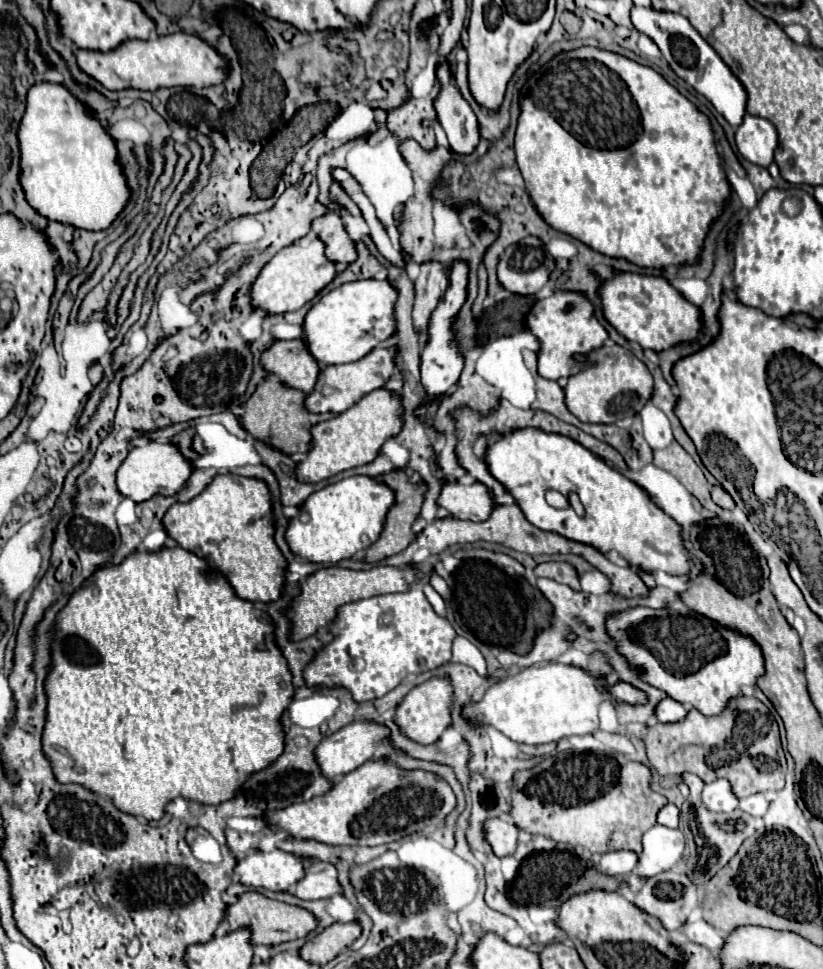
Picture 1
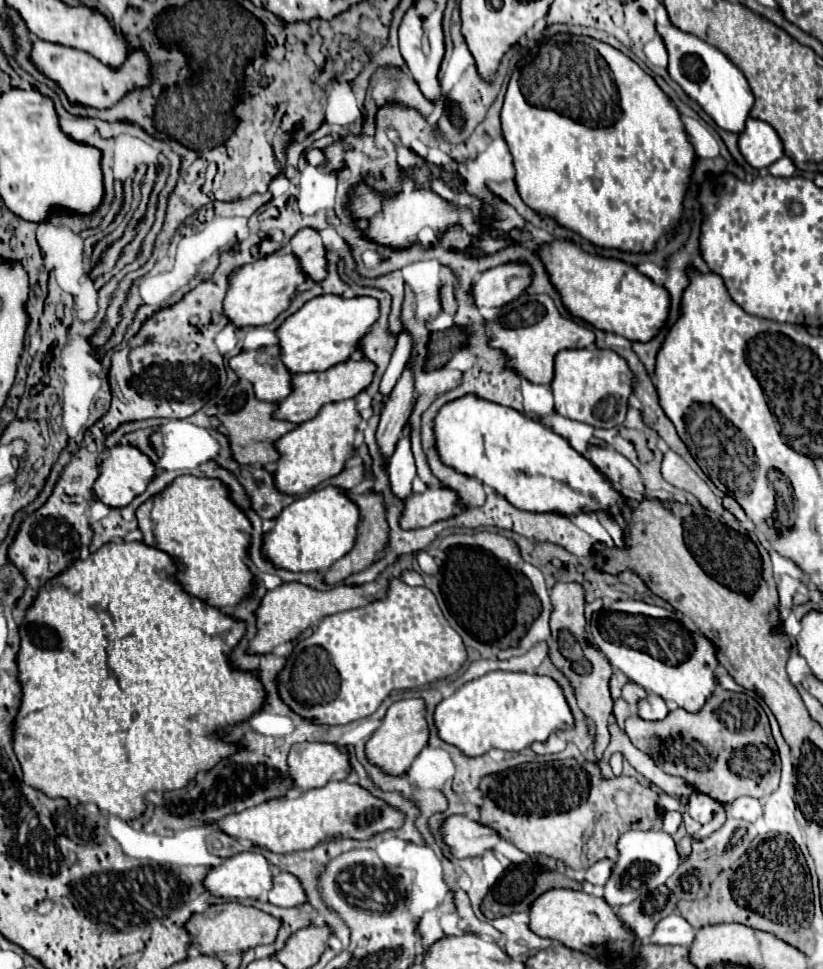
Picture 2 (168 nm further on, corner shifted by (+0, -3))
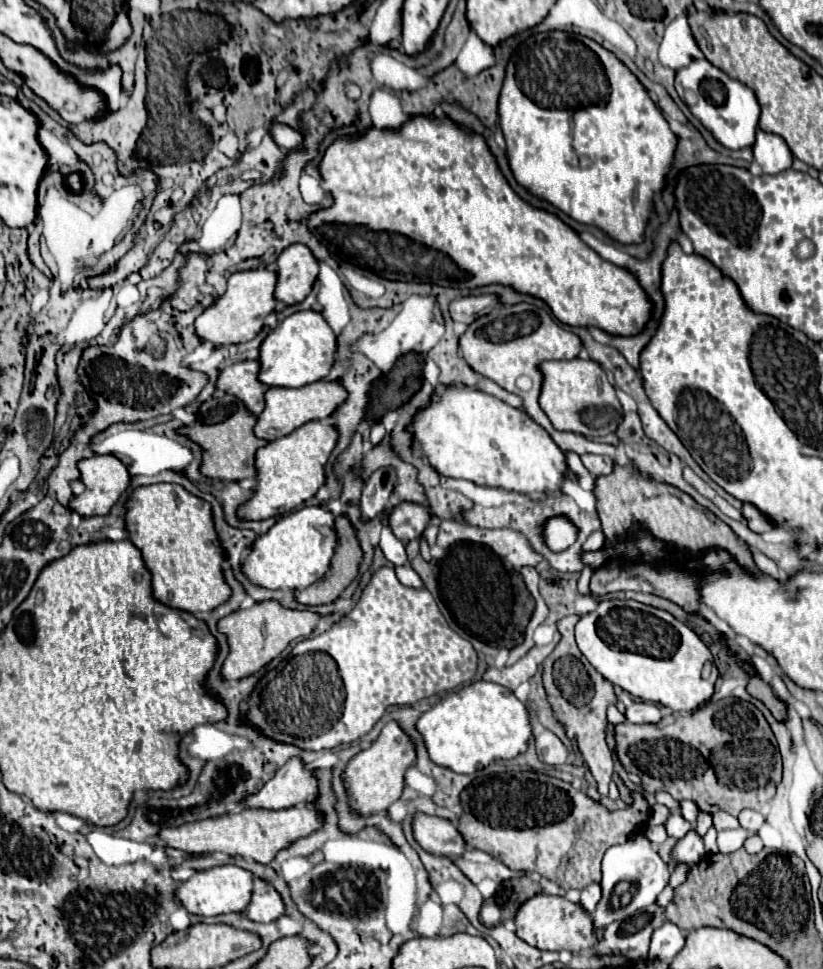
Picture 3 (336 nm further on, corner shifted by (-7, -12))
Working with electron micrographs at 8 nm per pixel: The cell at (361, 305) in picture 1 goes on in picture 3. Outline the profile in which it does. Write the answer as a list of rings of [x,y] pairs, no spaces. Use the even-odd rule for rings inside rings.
[[[303,310],[285,318],[277,328],[273,328],[261,344],[261,374],[265,386],[285,386],[301,388],[311,382],[325,378],[333,364],[337,352],[337,334],[331,330],[321,312]]]

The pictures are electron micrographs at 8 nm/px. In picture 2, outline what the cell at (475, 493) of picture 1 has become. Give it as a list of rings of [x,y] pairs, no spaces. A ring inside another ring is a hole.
[[[446,487],[426,489],[404,499],[404,511],[400,517],[402,529],[420,529],[436,521],[448,519],[458,509],[458,495]]]

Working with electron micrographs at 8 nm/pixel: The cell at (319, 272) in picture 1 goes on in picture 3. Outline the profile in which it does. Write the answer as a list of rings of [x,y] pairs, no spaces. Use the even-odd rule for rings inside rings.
[[[259,268],[259,270],[245,270],[231,274],[227,282],[227,292],[195,320],[195,330],[199,332],[199,338],[205,342],[209,340],[217,346],[241,344],[253,340],[263,330],[265,318],[277,310],[275,286],[277,286],[275,270]]]

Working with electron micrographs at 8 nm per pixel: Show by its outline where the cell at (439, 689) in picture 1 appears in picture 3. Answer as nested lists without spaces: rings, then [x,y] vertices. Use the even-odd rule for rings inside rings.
[[[395,720],[387,722],[379,738],[371,744],[371,748],[361,750],[355,758],[351,758],[343,774],[353,808],[365,816],[377,814],[379,810],[387,810],[403,794],[405,772],[415,764],[415,758],[417,758],[415,742],[403,732],[399,722]]]

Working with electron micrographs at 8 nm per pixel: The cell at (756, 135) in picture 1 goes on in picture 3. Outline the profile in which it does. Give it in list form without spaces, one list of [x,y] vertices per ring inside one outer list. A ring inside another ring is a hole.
[[[757,130],[753,156],[765,174],[779,174],[791,168],[791,162],[793,162],[793,154],[785,144],[785,140],[777,134],[763,132],[763,130]]]

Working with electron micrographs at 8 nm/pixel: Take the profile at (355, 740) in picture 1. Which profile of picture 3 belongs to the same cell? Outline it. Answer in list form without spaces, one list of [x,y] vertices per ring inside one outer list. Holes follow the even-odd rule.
[[[291,758],[273,780],[269,780],[245,806],[265,808],[265,810],[283,810],[315,798],[319,792],[319,780],[311,770],[305,768],[301,758]]]

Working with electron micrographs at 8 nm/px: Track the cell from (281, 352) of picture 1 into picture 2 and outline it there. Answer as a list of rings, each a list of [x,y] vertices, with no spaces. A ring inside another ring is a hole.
[[[262,347],[258,351],[242,351],[228,361],[238,379],[246,379],[254,387],[260,401],[276,403],[290,395],[290,373],[280,361],[278,347]]]

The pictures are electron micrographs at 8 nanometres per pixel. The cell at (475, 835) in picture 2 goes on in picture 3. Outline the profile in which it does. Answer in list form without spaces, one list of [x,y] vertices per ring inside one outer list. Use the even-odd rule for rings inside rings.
[[[415,814],[413,832],[421,848],[427,850],[429,854],[447,856],[455,860],[467,850],[463,834],[457,830],[457,826],[451,820]]]

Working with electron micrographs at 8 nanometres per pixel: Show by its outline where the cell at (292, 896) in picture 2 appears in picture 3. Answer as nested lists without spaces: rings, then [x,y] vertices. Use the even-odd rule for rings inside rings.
[[[265,880],[255,882],[255,896],[245,910],[247,918],[255,922],[273,922],[285,914],[285,904],[281,894]]]

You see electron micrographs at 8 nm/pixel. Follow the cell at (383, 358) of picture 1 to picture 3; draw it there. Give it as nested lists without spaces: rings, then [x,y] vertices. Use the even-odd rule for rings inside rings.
[[[319,380],[319,382],[307,384],[303,388],[269,388],[267,396],[265,396],[267,408],[259,414],[255,434],[265,440],[283,438],[311,420],[329,418],[345,400],[347,400],[347,390],[339,380],[333,380],[333,382]]]

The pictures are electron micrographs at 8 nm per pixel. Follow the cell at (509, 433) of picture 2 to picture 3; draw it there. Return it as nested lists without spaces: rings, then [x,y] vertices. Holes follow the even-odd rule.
[[[449,386],[441,394],[439,404],[431,404],[427,410],[415,414],[411,424],[413,438],[421,442],[423,454],[429,458],[431,466],[447,478],[471,480],[479,486],[503,488],[517,494],[535,494],[535,492],[553,492],[561,494],[563,480],[569,478],[563,470],[569,470],[565,452],[551,440],[545,428],[541,428],[527,412],[517,410],[503,400],[473,390],[467,386]]]

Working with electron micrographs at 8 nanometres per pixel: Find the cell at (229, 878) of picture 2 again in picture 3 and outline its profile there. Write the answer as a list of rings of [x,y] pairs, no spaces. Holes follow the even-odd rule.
[[[235,864],[215,866],[209,870],[197,872],[187,882],[181,882],[177,886],[177,896],[179,896],[179,902],[191,914],[199,914],[199,916],[219,916],[219,914],[227,914],[227,912],[243,912],[247,908],[247,904],[251,902],[255,880],[257,878],[249,870],[239,868]]]

